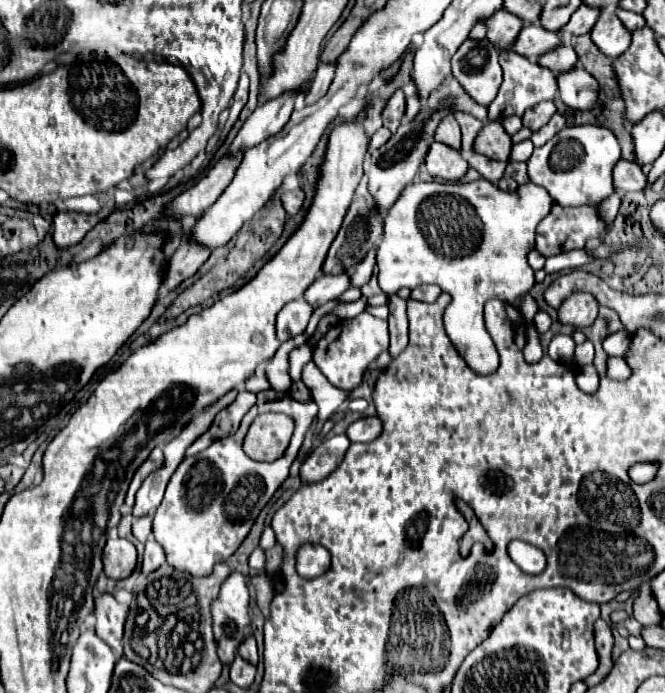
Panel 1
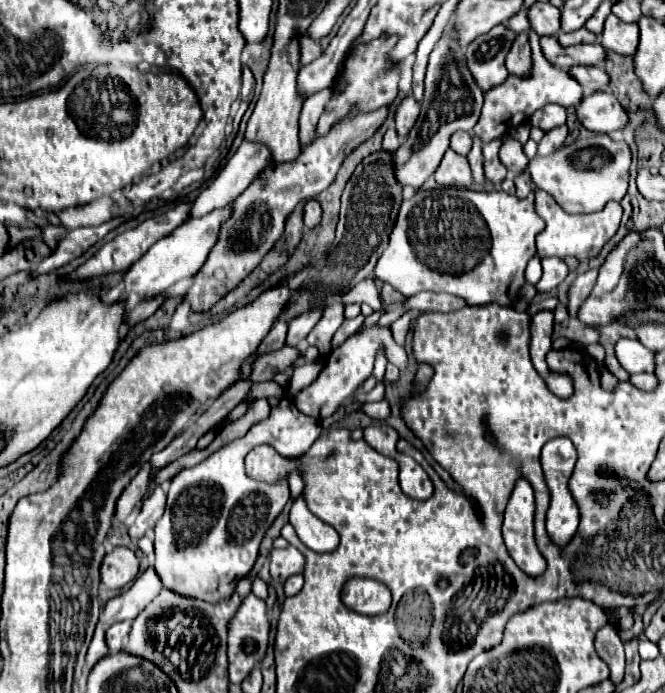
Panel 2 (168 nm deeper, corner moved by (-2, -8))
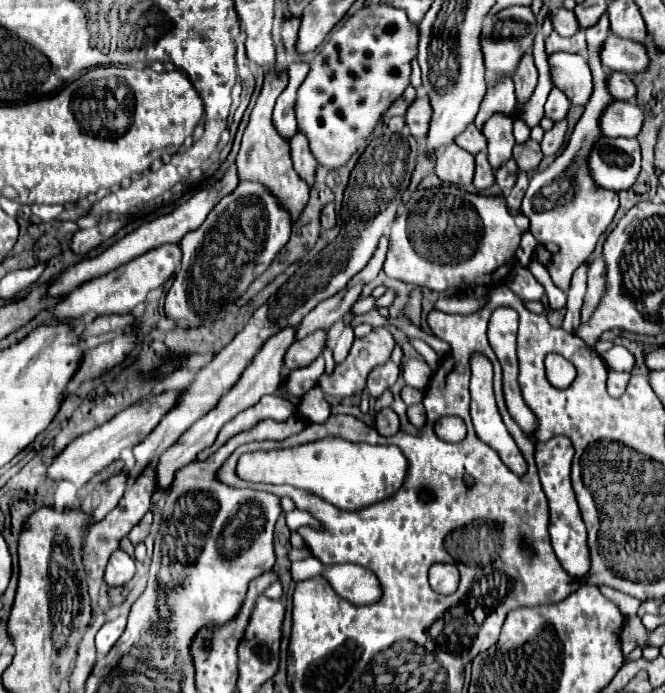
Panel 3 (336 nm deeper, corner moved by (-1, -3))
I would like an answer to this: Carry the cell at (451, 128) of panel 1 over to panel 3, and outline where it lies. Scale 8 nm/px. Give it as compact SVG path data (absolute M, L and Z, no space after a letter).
M475 125L467 127L467 129L459 135L459 139L455 139L455 143L457 143L461 149L469 151L471 155L477 155L479 151L483 151L483 149L487 147L483 133L481 133L481 131L477 131L477 127L475 127Z

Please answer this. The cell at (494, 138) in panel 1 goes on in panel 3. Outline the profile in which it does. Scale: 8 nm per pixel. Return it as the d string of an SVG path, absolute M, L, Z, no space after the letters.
M529 139L529 141L519 143L519 145L513 147L513 159L517 161L517 167L521 171L535 171L535 167L543 159L543 153L539 151L539 143Z

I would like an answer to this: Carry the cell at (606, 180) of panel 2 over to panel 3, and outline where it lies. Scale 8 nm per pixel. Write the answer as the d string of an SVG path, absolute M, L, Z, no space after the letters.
M601 135L587 159L587 171L595 185L617 193L635 183L639 169L641 151L637 139L611 139Z

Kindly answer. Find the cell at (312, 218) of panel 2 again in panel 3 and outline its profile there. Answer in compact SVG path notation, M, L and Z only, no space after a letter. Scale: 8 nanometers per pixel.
M329 203L329 205L325 205L325 207L321 209L319 221L321 221L321 227L323 227L323 229L331 229L331 227L335 225L335 207L333 207L333 203Z

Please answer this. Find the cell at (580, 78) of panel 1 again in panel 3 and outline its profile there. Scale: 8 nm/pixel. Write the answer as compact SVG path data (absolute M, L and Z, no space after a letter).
M611 101L601 113L599 127L607 137L637 137L643 123L643 111L633 101Z

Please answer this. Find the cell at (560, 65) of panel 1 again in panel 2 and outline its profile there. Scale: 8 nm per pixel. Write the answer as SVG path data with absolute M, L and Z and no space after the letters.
M574 66L568 70L584 86L586 94L602 92L608 88L608 74L602 66Z

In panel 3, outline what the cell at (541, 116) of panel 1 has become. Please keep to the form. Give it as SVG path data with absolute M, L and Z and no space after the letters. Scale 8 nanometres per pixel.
M553 87L545 103L545 117L549 117L551 121L559 121L567 115L567 111L569 111L569 101L565 99L563 91Z

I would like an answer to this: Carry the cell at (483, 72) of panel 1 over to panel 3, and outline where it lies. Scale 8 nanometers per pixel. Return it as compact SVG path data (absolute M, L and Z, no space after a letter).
M513 5L513 7L499 11L493 17L487 17L483 23L483 31L481 31L481 51L483 51L485 69L511 75L515 71L521 55L531 51L535 29L537 29L537 19L529 7Z

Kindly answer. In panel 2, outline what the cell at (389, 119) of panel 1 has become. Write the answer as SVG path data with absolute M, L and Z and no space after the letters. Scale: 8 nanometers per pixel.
M408 96L402 100L402 104L396 110L396 128L398 128L398 136L408 136L408 132L412 130L412 124L416 122L416 116L420 114L420 104Z

